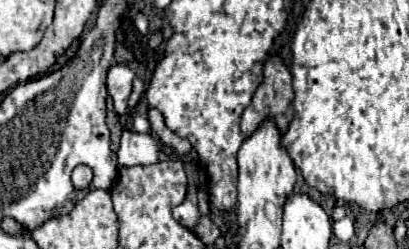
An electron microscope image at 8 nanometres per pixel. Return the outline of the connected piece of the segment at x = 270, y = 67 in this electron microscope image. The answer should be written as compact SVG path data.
M271 55L265 63L263 83L257 87L251 105L243 113L243 119L241 119L243 135L249 137L253 129L257 129L257 125L267 115L273 115L277 121L277 127L285 131L289 121L293 119L291 103L293 103L291 73L279 55Z

